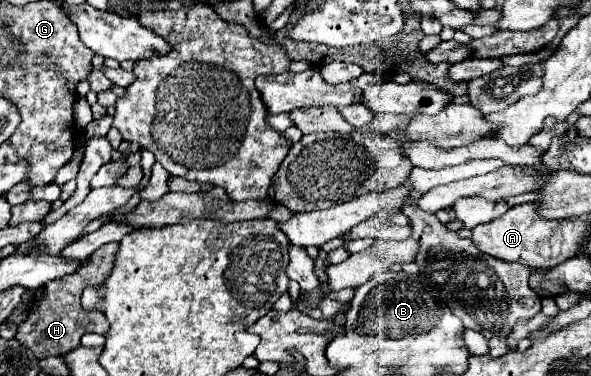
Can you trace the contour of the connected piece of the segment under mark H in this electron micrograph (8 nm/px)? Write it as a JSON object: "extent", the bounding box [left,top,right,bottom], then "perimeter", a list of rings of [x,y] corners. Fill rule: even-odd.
{"extent":[17,242,119,360],"perimeter":[[[115,242],[109,246],[101,246],[89,256],[85,266],[81,266],[75,274],[47,282],[45,298],[41,300],[41,306],[37,306],[37,310],[33,310],[33,314],[29,314],[29,318],[21,324],[21,330],[17,332],[17,342],[33,350],[33,354],[37,354],[37,358],[41,360],[47,356],[63,356],[75,350],[85,332],[107,334],[109,322],[105,314],[101,310],[85,310],[81,306],[81,294],[87,286],[97,286],[105,282],[105,278],[111,274],[117,250],[119,250],[119,244]]]}

